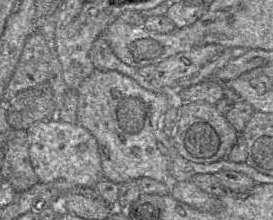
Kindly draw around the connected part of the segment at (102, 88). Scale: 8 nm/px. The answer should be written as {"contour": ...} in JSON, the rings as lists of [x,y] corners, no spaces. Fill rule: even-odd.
{"contour":[[[95,70],[87,77],[76,92],[78,95],[77,124],[87,129],[97,140],[103,178],[122,184],[147,177],[167,185],[171,191],[176,183],[171,175],[171,162],[177,154],[174,143],[161,129],[161,120],[172,105],[170,95],[152,93],[142,88],[132,78],[117,71],[100,70]]]}

